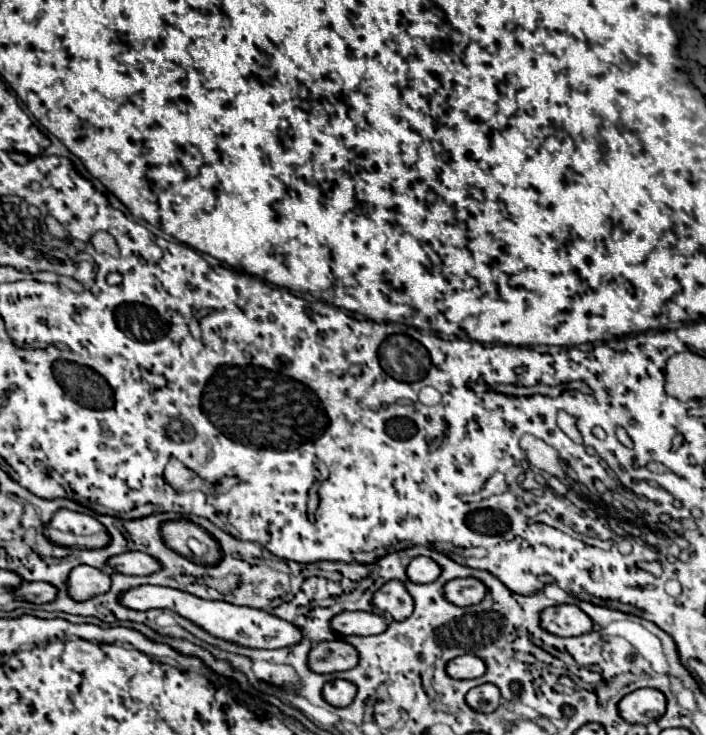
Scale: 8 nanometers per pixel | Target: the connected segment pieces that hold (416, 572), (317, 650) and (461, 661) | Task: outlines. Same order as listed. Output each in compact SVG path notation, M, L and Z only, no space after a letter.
M417 556L413 558L413 562L407 566L407 576L413 582L419 584L427 584L427 582L435 582L439 578L439 564L435 564L435 560L427 558L427 556Z
M337 638L331 642L317 644L309 654L309 668L317 674L351 670L359 664L359 652L349 642Z
M463 654L449 662L447 672L453 678L479 678L487 672L487 664L483 664L483 660L479 660L479 656Z

